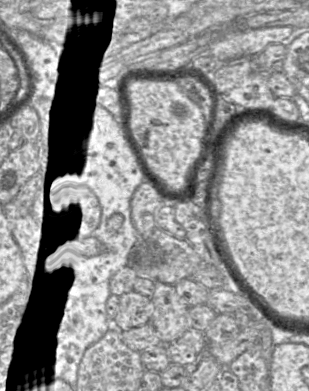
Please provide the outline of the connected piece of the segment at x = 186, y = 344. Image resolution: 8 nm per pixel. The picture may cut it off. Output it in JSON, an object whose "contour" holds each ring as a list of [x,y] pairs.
{"contour":[[[189,328],[179,339],[166,345],[167,355],[172,364],[185,366],[196,360],[207,347],[203,332]]]}

